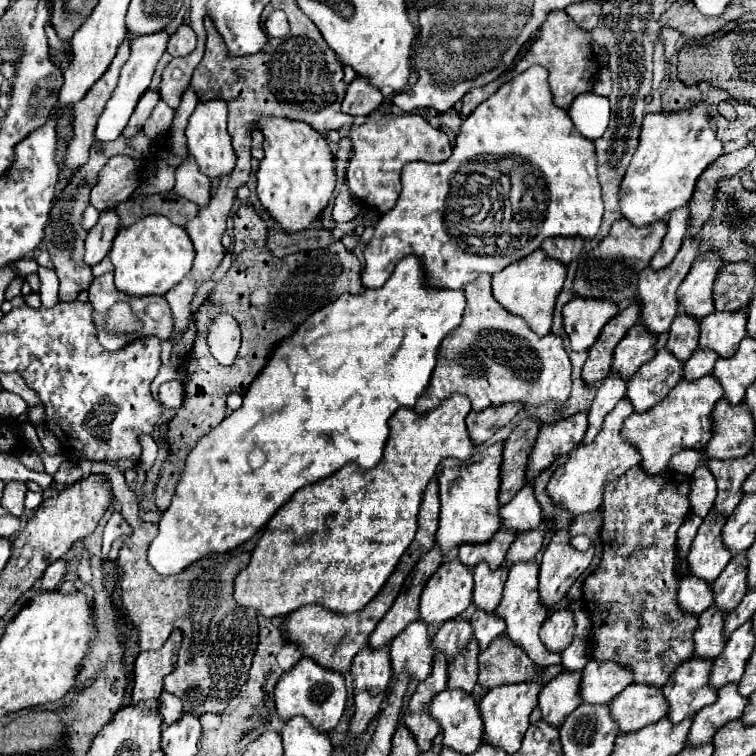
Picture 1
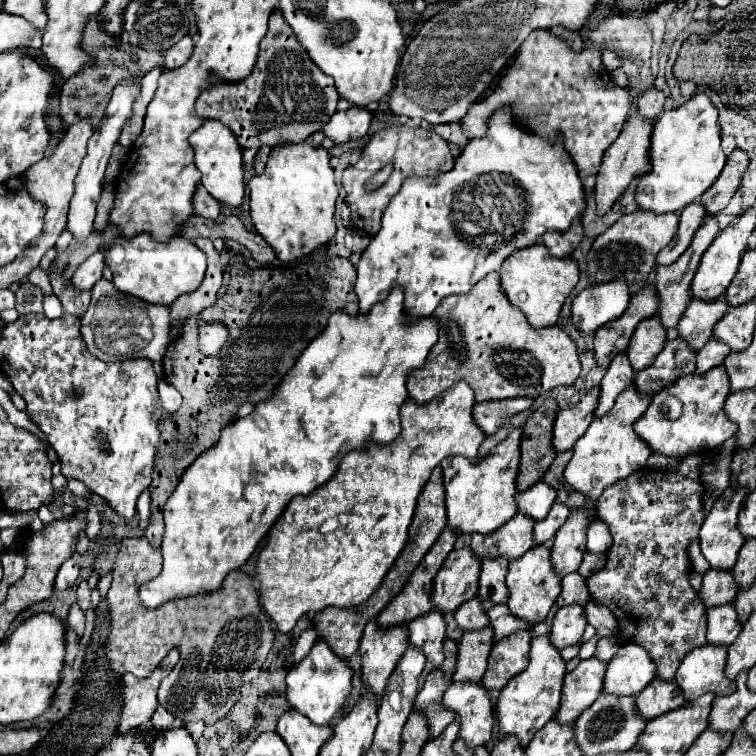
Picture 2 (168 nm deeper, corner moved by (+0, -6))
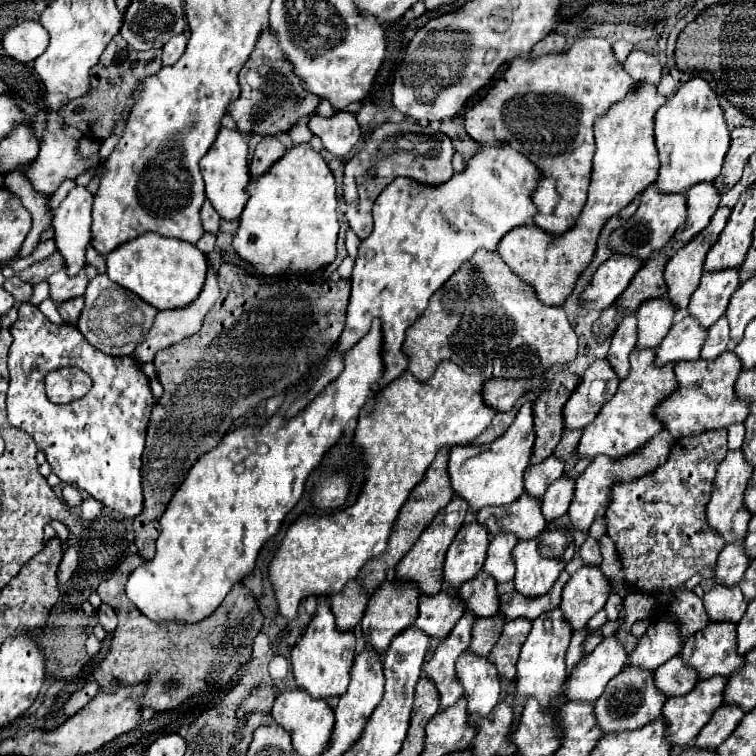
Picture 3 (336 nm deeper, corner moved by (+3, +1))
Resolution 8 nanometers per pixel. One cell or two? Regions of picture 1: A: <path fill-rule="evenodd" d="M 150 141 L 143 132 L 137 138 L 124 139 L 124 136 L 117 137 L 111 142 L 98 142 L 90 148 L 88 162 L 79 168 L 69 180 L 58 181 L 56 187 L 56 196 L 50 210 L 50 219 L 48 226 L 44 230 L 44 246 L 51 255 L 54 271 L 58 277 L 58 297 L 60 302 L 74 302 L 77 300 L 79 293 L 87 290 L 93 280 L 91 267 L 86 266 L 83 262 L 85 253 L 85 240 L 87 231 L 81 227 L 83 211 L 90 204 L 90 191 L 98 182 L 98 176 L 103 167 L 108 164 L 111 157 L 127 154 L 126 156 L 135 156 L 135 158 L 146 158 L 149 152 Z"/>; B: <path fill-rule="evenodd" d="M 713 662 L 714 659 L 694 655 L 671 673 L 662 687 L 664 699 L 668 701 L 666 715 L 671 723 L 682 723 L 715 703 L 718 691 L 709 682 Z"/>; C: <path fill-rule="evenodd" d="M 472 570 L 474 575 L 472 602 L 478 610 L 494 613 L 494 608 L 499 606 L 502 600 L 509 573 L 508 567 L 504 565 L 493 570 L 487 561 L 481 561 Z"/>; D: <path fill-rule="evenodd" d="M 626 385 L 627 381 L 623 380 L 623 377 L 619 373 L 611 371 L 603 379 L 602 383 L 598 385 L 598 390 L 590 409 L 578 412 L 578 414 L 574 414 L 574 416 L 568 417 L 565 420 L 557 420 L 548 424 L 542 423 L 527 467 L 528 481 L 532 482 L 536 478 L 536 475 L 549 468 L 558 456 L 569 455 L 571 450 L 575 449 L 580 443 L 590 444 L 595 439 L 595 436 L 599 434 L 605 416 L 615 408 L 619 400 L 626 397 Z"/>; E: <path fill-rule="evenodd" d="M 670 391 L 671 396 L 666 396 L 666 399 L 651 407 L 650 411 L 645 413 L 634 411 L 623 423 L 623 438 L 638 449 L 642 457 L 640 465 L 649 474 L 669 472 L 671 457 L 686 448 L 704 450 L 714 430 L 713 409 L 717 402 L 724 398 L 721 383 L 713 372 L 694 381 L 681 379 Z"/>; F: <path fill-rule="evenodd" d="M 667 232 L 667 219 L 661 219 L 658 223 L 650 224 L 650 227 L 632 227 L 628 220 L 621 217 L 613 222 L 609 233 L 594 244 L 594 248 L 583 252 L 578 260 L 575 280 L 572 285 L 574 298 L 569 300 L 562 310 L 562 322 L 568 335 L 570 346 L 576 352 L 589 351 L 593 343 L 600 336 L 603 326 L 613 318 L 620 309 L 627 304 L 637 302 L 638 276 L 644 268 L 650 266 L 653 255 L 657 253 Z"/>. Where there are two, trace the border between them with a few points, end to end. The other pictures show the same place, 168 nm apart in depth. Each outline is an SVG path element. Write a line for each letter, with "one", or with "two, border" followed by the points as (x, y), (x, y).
A: one
B: one
C: one
D: two, border (588, 410), (587, 426), (581, 440), (582, 442)
E: one
F: two, border (575, 297), (578, 295), (582, 298), (608, 298), (621, 307)

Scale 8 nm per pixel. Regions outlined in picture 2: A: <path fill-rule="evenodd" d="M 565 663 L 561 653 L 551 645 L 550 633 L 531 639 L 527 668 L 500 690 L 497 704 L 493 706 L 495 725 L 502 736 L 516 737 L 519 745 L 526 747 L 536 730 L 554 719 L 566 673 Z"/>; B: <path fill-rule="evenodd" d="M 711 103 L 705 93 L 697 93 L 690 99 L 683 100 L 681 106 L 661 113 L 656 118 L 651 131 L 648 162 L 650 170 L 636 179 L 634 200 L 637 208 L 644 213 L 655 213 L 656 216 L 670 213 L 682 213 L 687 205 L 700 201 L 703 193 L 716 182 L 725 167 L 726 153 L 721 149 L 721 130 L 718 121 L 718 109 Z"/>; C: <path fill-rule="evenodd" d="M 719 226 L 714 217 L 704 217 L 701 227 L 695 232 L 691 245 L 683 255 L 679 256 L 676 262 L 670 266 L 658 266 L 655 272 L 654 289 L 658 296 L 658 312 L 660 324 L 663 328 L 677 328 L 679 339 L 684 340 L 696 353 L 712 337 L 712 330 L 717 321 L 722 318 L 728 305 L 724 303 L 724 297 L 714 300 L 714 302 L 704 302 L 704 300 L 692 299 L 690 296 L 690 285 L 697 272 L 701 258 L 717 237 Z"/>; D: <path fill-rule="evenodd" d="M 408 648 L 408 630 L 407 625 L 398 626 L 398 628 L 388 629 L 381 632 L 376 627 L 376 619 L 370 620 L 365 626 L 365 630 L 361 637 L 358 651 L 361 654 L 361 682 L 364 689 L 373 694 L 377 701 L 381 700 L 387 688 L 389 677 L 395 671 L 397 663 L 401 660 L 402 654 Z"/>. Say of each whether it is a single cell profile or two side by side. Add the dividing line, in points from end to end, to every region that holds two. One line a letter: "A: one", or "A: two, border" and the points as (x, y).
A: one
B: one
C: two, border (691, 298), (678, 319), (676, 327)
D: one

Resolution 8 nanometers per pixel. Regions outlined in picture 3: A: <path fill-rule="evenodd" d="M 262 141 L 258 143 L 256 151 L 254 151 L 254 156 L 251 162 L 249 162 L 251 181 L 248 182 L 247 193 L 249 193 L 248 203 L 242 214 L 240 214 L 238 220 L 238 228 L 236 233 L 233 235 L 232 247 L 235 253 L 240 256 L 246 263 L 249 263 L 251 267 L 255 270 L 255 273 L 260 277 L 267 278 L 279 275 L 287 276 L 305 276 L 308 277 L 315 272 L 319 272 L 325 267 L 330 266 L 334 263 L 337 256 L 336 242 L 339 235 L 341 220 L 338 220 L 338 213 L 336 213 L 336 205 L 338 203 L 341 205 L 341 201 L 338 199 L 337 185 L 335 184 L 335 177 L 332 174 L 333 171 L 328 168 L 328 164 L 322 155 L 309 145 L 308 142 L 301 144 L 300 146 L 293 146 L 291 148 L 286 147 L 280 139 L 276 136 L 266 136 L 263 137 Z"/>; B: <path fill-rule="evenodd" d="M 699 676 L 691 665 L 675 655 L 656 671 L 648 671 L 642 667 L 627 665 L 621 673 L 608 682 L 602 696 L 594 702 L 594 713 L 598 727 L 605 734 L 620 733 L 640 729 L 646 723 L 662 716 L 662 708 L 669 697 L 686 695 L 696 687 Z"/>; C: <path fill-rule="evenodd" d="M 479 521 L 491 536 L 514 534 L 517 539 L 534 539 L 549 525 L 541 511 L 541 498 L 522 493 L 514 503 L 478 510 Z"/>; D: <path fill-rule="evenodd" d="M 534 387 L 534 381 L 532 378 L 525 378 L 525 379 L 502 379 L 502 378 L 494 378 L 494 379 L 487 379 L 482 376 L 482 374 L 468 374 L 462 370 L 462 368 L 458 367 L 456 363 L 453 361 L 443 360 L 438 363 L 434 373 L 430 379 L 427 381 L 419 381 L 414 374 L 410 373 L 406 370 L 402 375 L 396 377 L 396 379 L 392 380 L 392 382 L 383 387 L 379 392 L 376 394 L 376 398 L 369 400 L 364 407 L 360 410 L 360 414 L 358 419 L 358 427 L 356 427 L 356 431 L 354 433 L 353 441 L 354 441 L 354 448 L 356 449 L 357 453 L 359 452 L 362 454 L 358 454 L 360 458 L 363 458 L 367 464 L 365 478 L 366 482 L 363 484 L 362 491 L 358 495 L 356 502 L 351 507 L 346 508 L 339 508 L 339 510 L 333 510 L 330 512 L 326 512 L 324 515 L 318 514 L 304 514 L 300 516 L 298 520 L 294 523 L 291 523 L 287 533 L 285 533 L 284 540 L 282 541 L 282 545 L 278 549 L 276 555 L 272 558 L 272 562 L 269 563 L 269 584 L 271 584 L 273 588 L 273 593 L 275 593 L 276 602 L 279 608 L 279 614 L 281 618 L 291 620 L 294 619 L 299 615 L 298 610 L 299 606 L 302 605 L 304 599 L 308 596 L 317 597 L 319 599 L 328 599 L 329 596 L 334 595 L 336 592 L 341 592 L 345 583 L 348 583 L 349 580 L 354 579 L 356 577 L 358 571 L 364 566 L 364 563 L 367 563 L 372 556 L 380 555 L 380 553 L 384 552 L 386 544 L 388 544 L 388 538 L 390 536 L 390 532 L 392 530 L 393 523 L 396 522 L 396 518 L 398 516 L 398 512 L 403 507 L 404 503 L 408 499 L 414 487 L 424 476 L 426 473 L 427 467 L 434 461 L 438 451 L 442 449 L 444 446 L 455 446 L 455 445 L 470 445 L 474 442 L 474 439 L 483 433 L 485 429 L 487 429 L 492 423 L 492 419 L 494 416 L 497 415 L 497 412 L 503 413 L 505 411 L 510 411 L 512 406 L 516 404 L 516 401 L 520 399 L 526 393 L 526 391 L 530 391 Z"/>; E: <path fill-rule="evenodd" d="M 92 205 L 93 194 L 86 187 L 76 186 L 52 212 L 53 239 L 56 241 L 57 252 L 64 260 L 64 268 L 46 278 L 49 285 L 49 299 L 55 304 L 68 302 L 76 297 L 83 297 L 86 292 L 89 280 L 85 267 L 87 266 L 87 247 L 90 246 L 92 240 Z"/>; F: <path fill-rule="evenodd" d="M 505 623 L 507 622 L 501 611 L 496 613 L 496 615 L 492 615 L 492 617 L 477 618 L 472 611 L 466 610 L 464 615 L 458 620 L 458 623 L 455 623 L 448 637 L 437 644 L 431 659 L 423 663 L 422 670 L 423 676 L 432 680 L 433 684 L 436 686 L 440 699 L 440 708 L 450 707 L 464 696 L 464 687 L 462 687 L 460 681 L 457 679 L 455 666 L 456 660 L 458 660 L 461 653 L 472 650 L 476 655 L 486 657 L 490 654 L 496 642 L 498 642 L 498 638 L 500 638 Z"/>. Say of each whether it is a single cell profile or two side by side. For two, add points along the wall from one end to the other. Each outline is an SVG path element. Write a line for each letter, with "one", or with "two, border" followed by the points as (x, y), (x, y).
A: two, border (289, 148), (266, 172), (251, 178)
B: two, border (654, 672), (654, 684), (666, 698)
C: one
D: two, border (485, 380), (482, 386), (482, 398), (496, 412)
E: two, border (64, 267), (70, 276), (77, 274), (84, 268)
F: two, border (476, 617), (472, 623), (469, 649)

